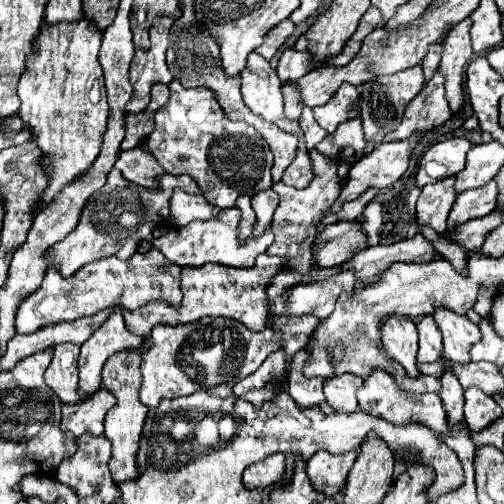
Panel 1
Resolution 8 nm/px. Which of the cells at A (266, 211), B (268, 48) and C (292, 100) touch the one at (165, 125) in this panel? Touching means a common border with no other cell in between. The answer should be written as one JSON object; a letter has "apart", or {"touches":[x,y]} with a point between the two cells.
{"A":{"touches":[260,190]},"B":"apart","C":"apart"}

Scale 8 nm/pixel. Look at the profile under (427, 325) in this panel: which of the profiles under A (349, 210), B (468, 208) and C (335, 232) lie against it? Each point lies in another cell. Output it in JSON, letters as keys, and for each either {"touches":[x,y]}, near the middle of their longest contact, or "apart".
{"A":"apart","B":"apart","C":"apart"}

